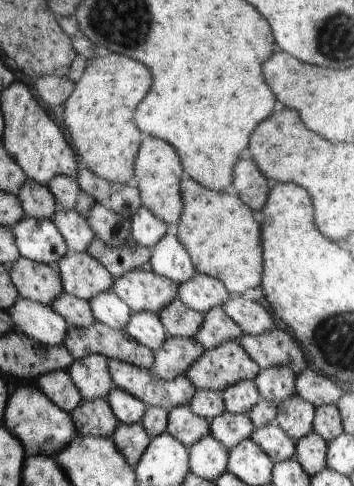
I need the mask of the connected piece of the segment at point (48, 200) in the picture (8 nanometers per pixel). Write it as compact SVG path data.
M30 178L25 179L17 195L27 217L52 220L52 216L59 208L59 204L48 189L48 185L31 181Z

